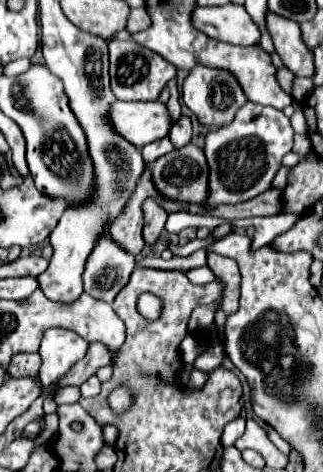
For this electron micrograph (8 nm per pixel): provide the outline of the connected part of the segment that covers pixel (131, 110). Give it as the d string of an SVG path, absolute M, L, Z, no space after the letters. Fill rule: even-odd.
M115 101L111 103L111 127L123 135L135 147L145 147L157 139L163 139L169 133L171 117L167 107L159 101L133 103L133 101Z

